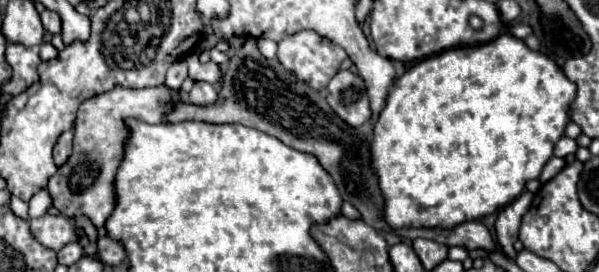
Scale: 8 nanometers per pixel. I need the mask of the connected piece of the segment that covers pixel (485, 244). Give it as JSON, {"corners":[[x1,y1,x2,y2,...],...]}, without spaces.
{"corners":[[247,39,245,45,231,57,229,61,229,67,231,67,231,73,227,73,223,77,223,89,219,93,219,101,217,105,211,105,211,107,197,107,197,105,191,105,191,103,177,103,173,113,169,115,169,121,171,123,179,123,179,121,205,121,205,123,241,123,245,127,255,127,267,135,273,135,277,139,281,139,285,145,297,149,297,151,305,151,305,153,311,153,315,155,321,165,331,173,331,177,335,179,339,191,341,191,341,197,351,203,355,209,359,209,359,213,363,215,363,221,371,227,375,227,377,231,383,231,383,233,395,233,399,237,405,237,405,239,417,239,417,237,425,237,425,239,433,239,437,243,443,243,443,245,463,245,467,249,479,249,483,247,485,251,491,251,495,249,493,245,493,239,487,231,487,227,479,221,465,221,457,227,451,227,451,229,427,229,427,227,409,227,409,229,391,229,387,223,385,223,385,199,383,199,383,193,379,189,379,181,377,181,377,175,375,175,375,169,371,167,371,139,369,139,369,133,367,129,353,129,349,127,341,117,335,115,335,111,329,107,329,103,325,101,323,93,311,89,309,85,303,85,303,81,299,81,291,71,283,69,283,65,279,65,277,59,271,59,271,67,269,67,269,61,259,53,257,49,257,43,255,39]]}

